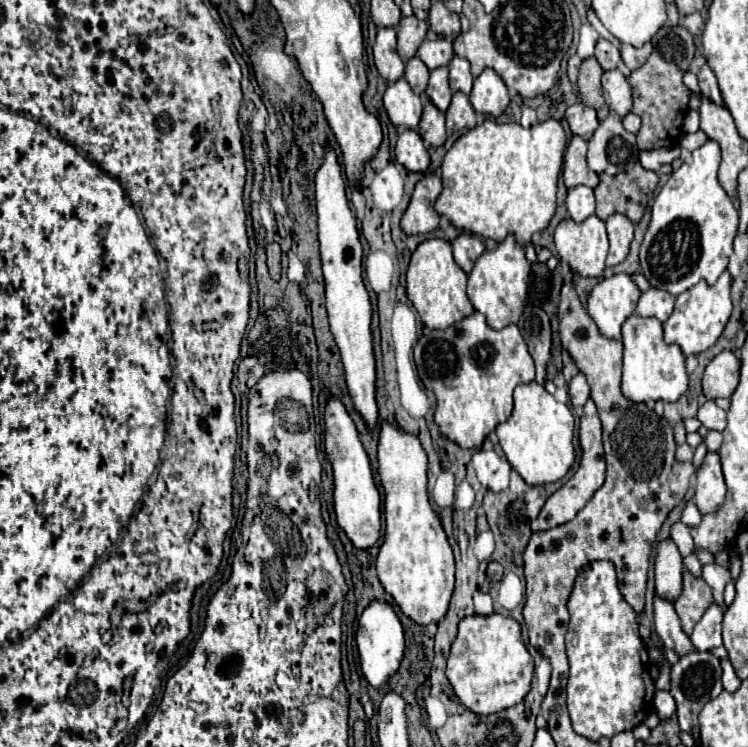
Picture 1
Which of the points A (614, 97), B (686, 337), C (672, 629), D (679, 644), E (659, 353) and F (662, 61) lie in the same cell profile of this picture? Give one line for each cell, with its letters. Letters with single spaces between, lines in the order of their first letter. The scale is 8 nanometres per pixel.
A
B
C D
E
F

